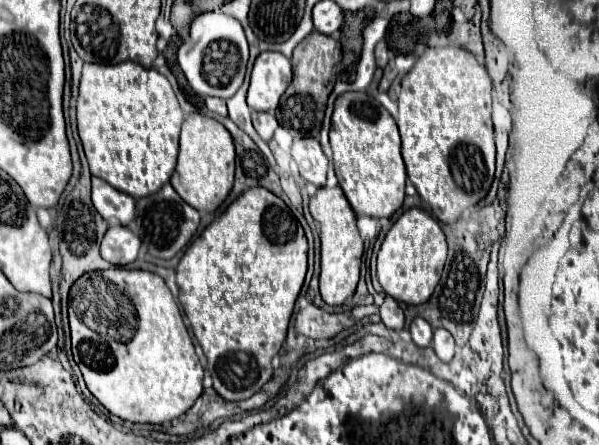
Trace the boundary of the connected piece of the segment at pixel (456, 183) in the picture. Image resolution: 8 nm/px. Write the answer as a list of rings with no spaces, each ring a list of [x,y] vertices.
[[[430,47],[402,81],[398,95],[398,129],[408,179],[442,223],[454,223],[460,213],[486,197],[494,181],[494,129],[492,129],[492,79],[466,49]]]

